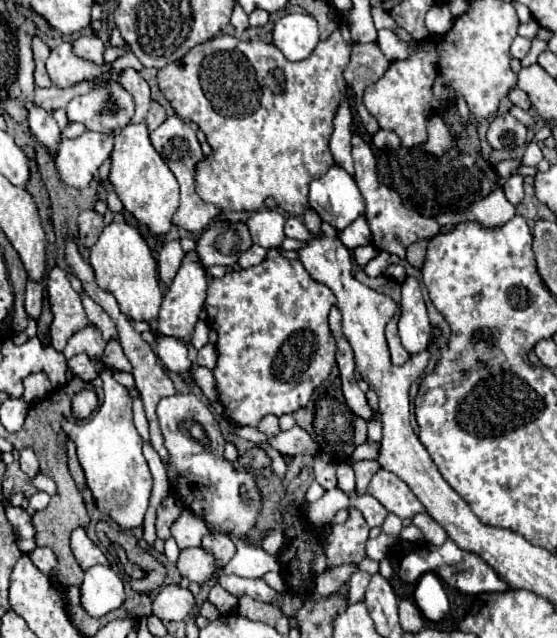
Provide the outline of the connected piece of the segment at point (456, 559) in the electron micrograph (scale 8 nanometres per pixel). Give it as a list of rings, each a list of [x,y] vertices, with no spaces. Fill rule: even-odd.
[[[450,538],[442,544],[442,546],[432,546],[426,544],[424,548],[420,548],[418,552],[408,554],[402,562],[400,562],[400,578],[406,582],[416,582],[420,578],[420,574],[426,572],[434,572],[438,574],[450,588],[456,588],[460,592],[466,594],[480,594],[480,592],[504,592],[508,586],[504,586],[504,582],[498,578],[498,574],[474,552],[466,552],[462,548],[458,548]]]

